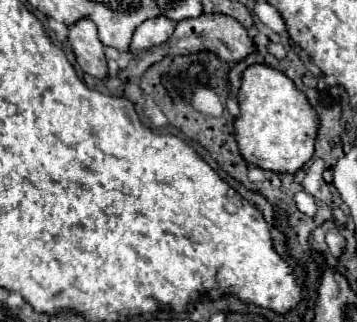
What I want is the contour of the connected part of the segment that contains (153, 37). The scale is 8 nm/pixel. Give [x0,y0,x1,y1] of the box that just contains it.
[130,17,176,51]

